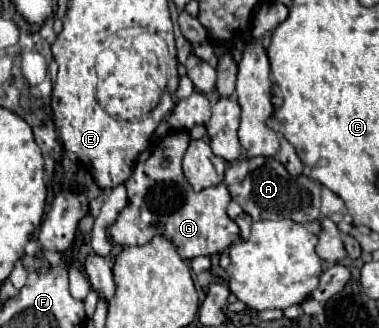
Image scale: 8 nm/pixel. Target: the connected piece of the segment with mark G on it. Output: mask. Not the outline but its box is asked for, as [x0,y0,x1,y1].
[109,131,239,259]

